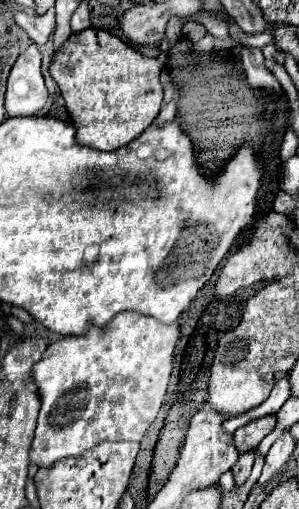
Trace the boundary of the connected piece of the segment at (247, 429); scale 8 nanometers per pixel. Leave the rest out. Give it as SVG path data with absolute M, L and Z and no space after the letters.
M266 415L266 417L260 417L260 419L254 419L246 425L242 425L240 429L236 429L234 433L234 441L236 441L236 447L240 453L248 453L252 451L254 447L258 447L258 443L268 435L272 433L276 427L276 415Z

